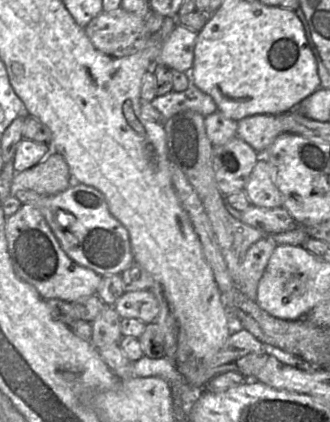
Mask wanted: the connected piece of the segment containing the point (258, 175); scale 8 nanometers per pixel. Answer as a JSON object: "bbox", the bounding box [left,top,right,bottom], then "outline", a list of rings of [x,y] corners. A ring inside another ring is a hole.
{"bbox":[243,154,282,208],"outline":[[[259,154],[243,190],[250,204],[254,206],[261,208],[282,206],[280,192],[273,182],[272,168],[266,159]]]}

